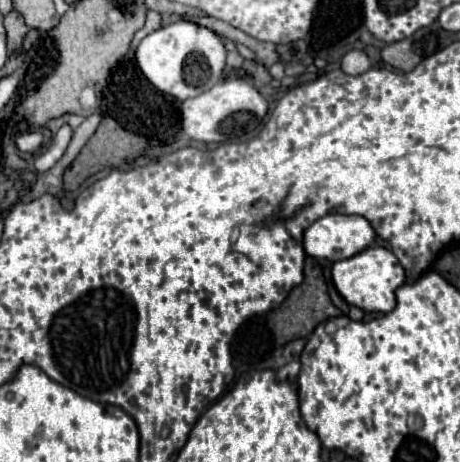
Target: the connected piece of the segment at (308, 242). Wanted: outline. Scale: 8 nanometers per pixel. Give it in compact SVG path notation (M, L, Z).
M326 215L304 229L302 247L316 259L348 259L374 243L370 223L360 215Z

